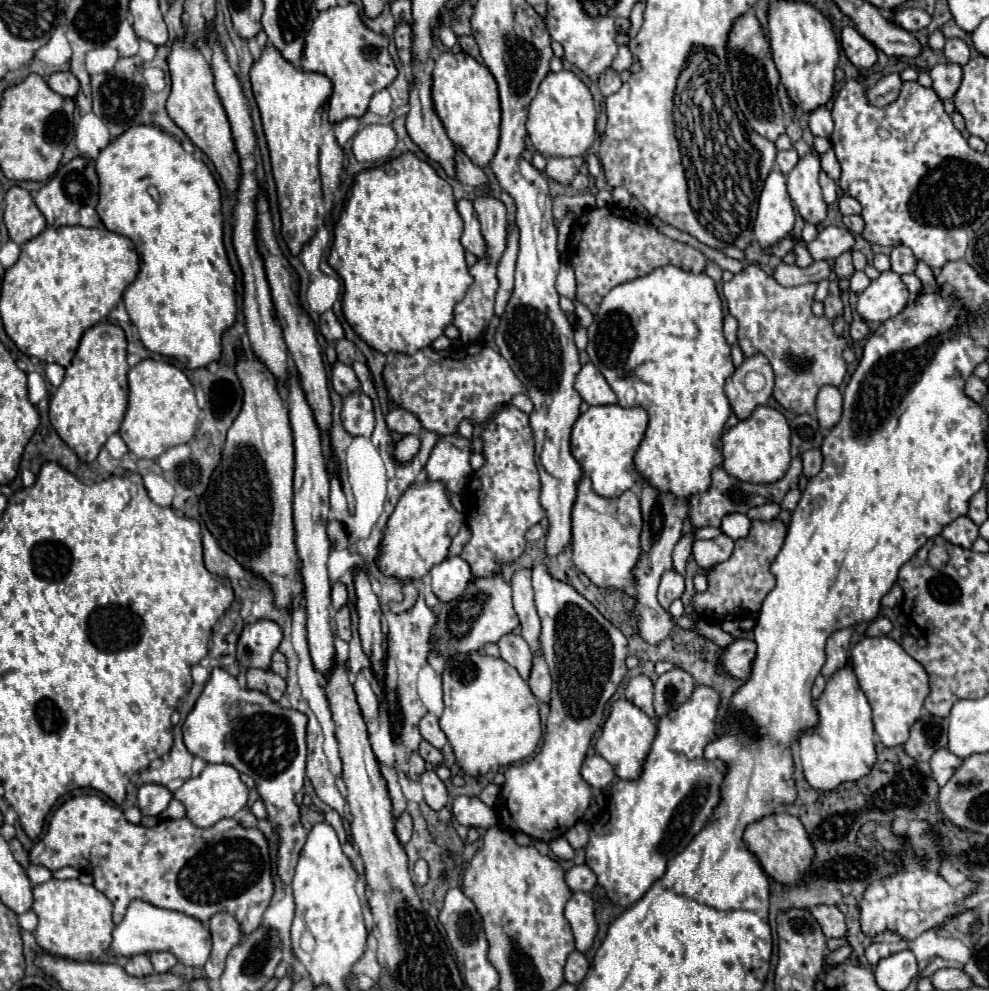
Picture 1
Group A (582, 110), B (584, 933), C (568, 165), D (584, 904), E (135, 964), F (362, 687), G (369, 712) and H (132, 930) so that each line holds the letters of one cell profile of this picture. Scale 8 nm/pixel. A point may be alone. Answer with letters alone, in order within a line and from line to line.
A
B D
C
E
F G
H

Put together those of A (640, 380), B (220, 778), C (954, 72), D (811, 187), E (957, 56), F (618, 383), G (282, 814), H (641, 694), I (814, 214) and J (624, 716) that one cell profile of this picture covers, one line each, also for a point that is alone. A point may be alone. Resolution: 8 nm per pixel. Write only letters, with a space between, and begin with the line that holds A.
A F
B
C
D I
E
G
H
J

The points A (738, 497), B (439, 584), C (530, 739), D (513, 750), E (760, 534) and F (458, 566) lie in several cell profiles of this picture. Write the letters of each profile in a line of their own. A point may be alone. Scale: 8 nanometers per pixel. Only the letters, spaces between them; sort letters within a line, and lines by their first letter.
A
B F
C D
E

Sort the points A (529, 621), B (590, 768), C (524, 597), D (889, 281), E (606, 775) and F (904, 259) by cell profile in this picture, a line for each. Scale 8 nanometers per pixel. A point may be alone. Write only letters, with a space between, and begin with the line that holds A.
A C
B E
D
F

